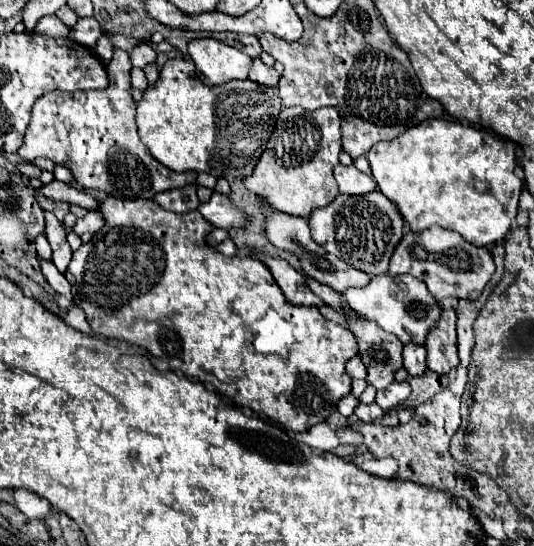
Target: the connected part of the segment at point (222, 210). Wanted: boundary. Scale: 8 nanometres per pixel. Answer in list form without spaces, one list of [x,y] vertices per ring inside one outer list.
[[[214,193],[210,201],[198,205],[198,213],[210,221],[214,227],[230,229],[230,227],[242,227],[244,225],[244,213],[236,209],[228,197]]]

